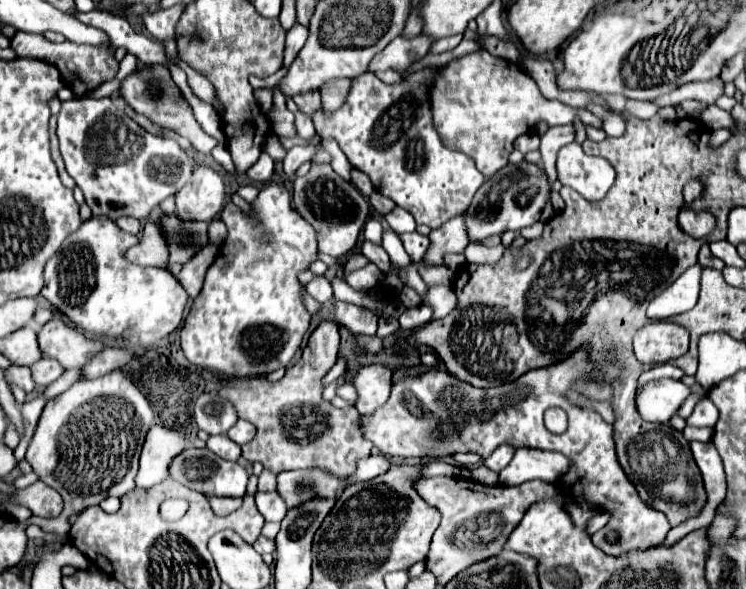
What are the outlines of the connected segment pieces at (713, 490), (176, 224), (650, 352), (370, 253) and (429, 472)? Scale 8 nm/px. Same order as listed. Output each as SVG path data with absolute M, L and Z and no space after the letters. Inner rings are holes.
M692 441L690 443L696 465L700 467L702 479L704 479L704 489L706 489L706 505L720 505L720 501L726 497L726 475L724 475L724 467L722 467L722 459L718 455L718 449L714 447L712 441L708 443L700 443L700 441Z
M160 215L158 225L168 245L168 253L170 253L166 269L174 263L184 265L202 247L210 245L206 221L182 221L176 215Z
M654 321L634 335L634 353L640 363L666 363L672 359L672 347L686 347L688 331L676 323Z
M364 241L364 243L362 243L362 253L364 253L372 263L376 263L382 273L386 273L386 271L390 269L390 257L388 257L388 253L382 249L382 245L374 245L374 243L370 243L370 241Z
M430 461L430 463L426 463L424 477L432 477L432 475L456 475L458 477L460 469L446 461Z

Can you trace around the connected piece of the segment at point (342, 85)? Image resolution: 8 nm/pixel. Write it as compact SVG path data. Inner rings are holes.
M336 79L336 81L328 81L328 85L320 87L322 93L322 107L326 111L338 109L344 103L344 93L348 93L348 81L350 79Z

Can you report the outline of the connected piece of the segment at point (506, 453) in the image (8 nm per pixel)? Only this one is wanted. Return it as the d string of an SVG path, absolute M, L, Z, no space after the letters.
M500 445L500 447L496 447L496 451L488 459L483 461L484 465L499 473L510 463L512 457L514 457L514 451L516 451L516 447L512 447L512 445Z

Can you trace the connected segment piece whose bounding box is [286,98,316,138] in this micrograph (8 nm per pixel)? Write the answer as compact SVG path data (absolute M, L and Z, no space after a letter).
M287 98L286 106L295 116L297 136L300 138L311 138L316 133L312 119L298 109L292 98Z

